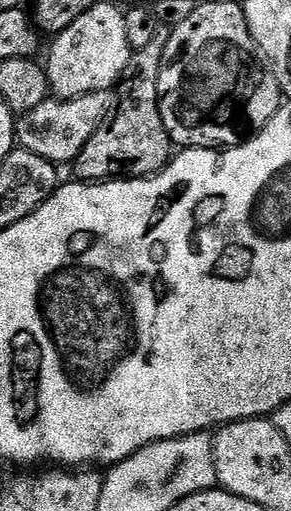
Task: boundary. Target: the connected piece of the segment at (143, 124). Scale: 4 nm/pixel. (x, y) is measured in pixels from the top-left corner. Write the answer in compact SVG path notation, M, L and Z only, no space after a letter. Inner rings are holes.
M160 27L156 36L139 49L133 50L128 59L128 67L124 67L124 75L119 79L112 93L110 109L106 112L106 118L100 123L100 127L92 139L84 146L84 151L72 164L74 177L82 183L101 183L111 179L133 179L135 177L153 177L155 173L161 173L172 160L172 142L168 131L162 125L162 116L158 107L158 80L160 79L160 63L164 55L164 47L168 47L170 30Z

